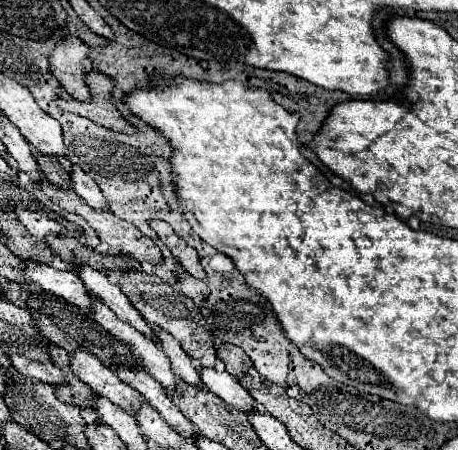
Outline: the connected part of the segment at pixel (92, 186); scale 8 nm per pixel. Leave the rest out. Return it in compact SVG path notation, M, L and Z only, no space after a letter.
M70 167L70 179L72 179L72 189L76 191L78 197L82 197L90 207L94 209L108 209L108 203L104 201L104 195L100 189L96 189L96 183L78 167Z

